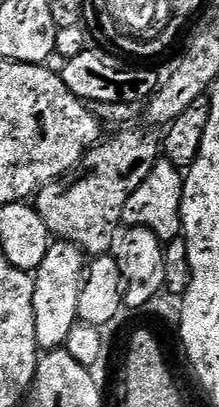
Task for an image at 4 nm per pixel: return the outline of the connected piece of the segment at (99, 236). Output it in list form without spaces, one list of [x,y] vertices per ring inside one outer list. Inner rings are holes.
[[[147,128],[144,129],[128,129],[125,133],[114,134],[109,141],[101,140],[85,153],[73,172],[45,185],[35,194],[36,210],[42,215],[53,238],[70,241],[88,255],[104,255],[111,250],[112,242],[122,225],[122,211],[126,207],[126,199],[130,199],[130,195],[138,191],[142,179],[150,175],[154,163],[162,157],[161,138],[157,134],[155,137],[154,134],[147,133],[152,132]]]

